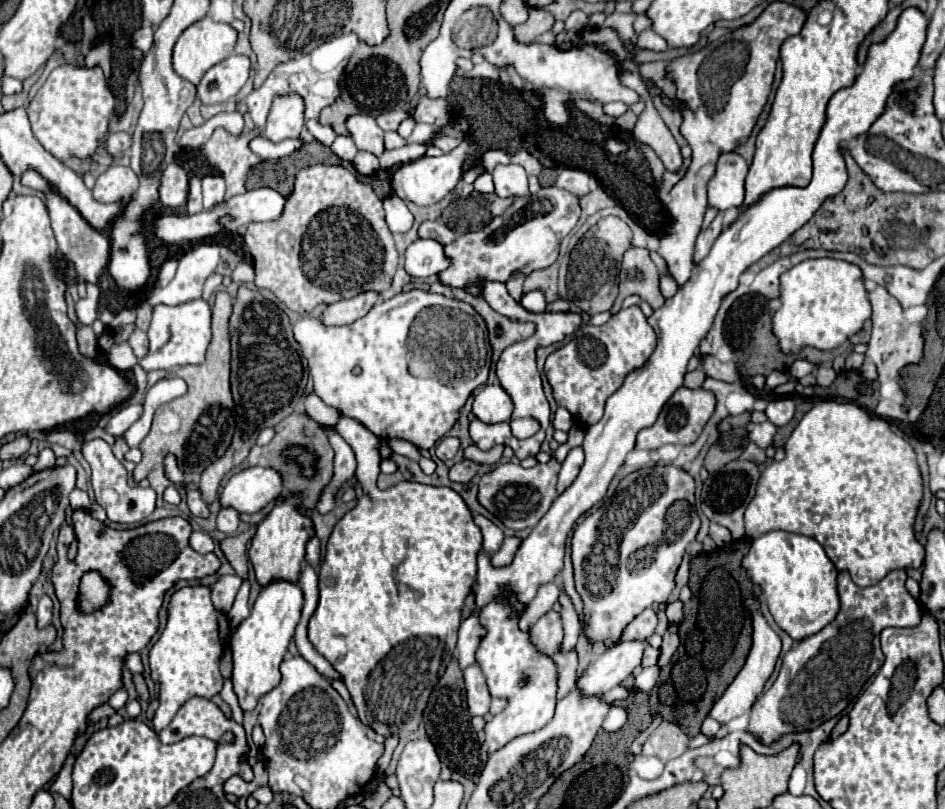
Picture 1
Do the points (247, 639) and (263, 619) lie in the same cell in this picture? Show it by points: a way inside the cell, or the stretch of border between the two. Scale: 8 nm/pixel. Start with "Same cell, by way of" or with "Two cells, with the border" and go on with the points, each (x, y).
Same cell, by way of (257, 640)

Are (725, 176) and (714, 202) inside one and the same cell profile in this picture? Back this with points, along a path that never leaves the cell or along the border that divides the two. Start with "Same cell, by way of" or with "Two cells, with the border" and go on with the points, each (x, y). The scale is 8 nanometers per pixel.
Same cell, by way of (729, 189)

